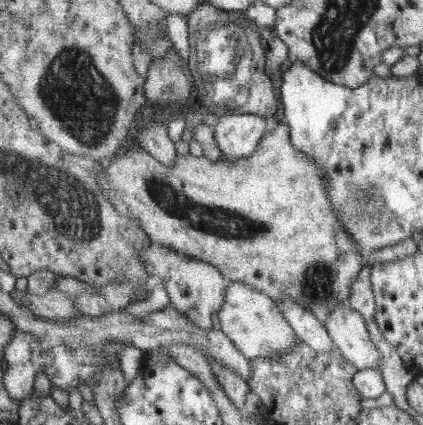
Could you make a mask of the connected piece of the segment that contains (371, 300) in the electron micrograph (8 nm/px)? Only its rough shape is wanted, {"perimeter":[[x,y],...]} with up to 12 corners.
{"perimeter":[[365,263],[348,305],[365,322],[376,318],[372,265]]}

